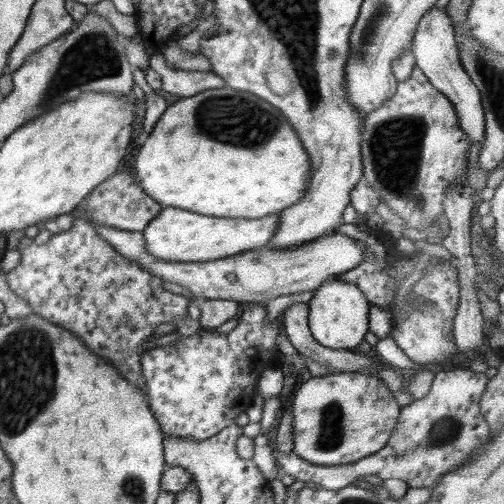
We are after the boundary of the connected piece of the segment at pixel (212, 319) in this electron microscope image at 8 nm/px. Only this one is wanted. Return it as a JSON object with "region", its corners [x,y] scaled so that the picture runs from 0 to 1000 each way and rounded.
{"region":[[[407,593],[397,597],[397,647],[403,653],[425,655],[458,631],[474,635],[480,605],[462,595]]]}

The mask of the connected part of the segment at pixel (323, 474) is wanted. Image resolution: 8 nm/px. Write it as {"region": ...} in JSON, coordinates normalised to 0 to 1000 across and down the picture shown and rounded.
{"region":[[[933,732],[881,734],[857,754],[853,776],[812,806],[794,812],[780,861],[758,891],[714,913],[675,925],[619,921],[581,897],[556,895],[552,881],[542,903],[552,913],[560,942],[571,940],[595,956],[623,956],[647,972],[675,972],[706,960],[718,944],[742,944],[758,954],[790,948],[806,956],[810,968],[857,968],[877,942],[925,919],[940,899],[952,895],[956,879],[972,875],[974,855],[952,813],[952,794],[970,758],[970,742],[937,738]]]}

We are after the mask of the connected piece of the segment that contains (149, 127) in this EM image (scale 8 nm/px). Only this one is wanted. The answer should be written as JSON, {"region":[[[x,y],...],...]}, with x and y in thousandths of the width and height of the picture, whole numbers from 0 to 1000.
{"region":[[[274,133],[262,135],[264,163],[278,169],[278,177],[286,181],[288,192],[288,236],[282,246],[282,266],[274,270],[278,286],[286,286],[290,276],[300,268],[306,258],[310,242],[317,236],[317,230],[333,214],[325,192],[317,190],[308,183],[308,179],[294,169],[290,157],[286,155],[288,143],[278,139]]]}

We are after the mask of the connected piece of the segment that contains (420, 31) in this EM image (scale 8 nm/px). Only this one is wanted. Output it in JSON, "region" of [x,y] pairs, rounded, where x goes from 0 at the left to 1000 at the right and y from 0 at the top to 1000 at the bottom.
{"region":[[[861,12],[849,22],[843,32],[837,32],[823,69],[817,73],[815,101],[825,115],[823,131],[837,139],[841,151],[869,183],[877,183],[893,198],[909,230],[909,250],[917,254],[917,262],[923,262],[933,282],[958,284],[964,268],[954,187],[913,127],[913,103],[909,103],[909,87],[901,71],[901,52],[883,18],[873,20]]]}

